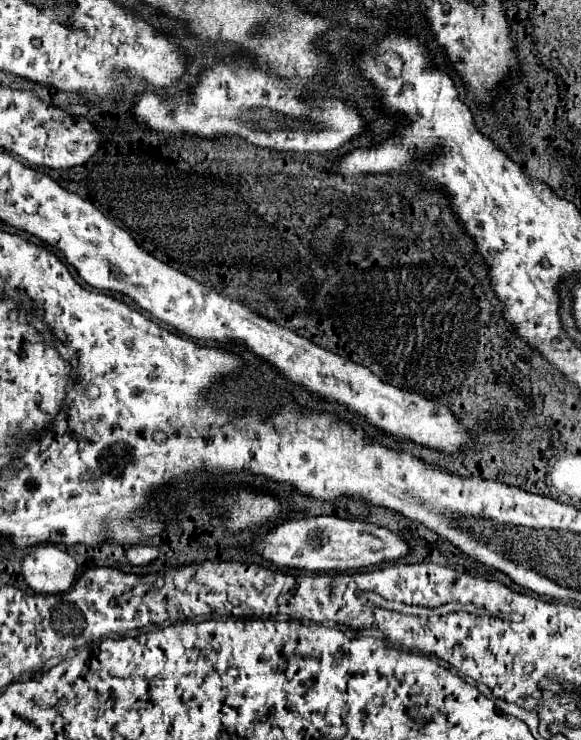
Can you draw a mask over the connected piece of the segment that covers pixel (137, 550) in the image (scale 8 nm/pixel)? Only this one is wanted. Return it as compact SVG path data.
M132 546L130 550L126 550L126 558L132 564L148 564L158 556L158 548L154 546Z

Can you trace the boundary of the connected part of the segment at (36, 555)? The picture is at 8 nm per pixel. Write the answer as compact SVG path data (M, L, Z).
M42 546L22 558L22 574L34 592L40 594L62 594L76 578L78 564L64 550L56 546Z

